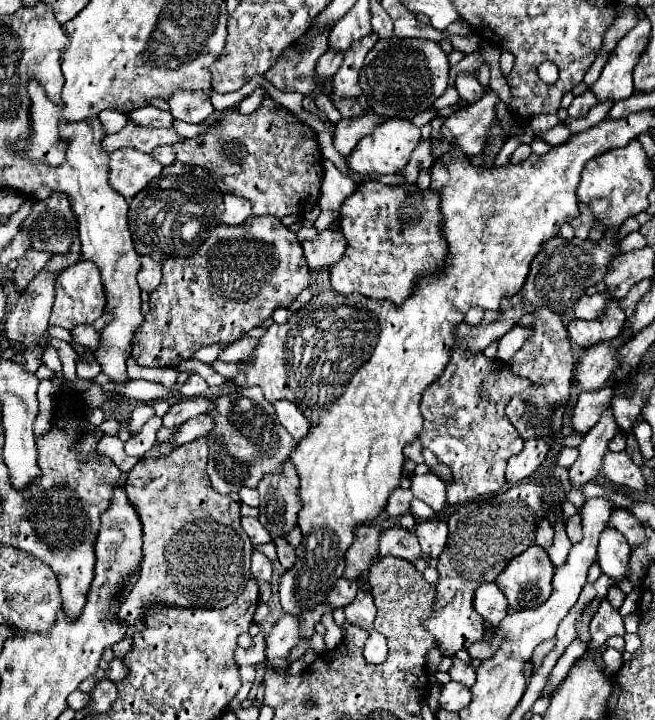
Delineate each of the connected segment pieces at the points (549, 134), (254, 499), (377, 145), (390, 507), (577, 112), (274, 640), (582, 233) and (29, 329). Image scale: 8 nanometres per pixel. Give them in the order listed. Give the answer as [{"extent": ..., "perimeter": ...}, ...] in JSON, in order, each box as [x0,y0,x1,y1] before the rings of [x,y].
[{"extent":[535,121,573,147],"perimeter":[[[559,121],[555,127],[551,127],[551,129],[547,129],[547,131],[539,131],[539,133],[535,133],[535,137],[543,139],[545,143],[549,143],[549,145],[553,145],[553,147],[565,143],[571,135],[573,135],[573,131],[571,131],[569,125],[563,123],[563,121]]]},{"extent":[239,487,259,507],"perimeter":[[[243,487],[239,491],[239,499],[241,503],[247,503],[251,507],[257,507],[259,505],[259,495],[257,495],[257,489],[249,489],[249,487]]]},{"extent":[345,119,421,179],"perimeter":[[[387,119],[385,123],[381,123],[371,135],[365,135],[357,145],[355,149],[351,151],[351,155],[345,157],[347,161],[347,167],[351,173],[357,173],[357,175],[365,175],[369,179],[373,179],[373,175],[387,175],[387,173],[399,173],[409,157],[411,157],[411,151],[417,147],[419,143],[419,137],[421,137],[421,131],[419,127],[415,127],[411,121],[395,121],[395,119]]]},{"extent":[385,489,413,517],"perimeter":[[[397,489],[397,491],[393,491],[391,493],[391,497],[389,497],[389,501],[387,501],[387,507],[385,507],[385,511],[391,515],[391,517],[401,517],[401,515],[405,515],[405,513],[409,513],[409,503],[411,503],[411,499],[413,499],[412,491],[405,491],[405,489]]]},{"extent":[567,89,599,117],"perimeter":[[[587,89],[585,93],[577,95],[571,103],[571,107],[567,109],[569,111],[569,117],[585,117],[589,113],[591,107],[595,107],[599,103],[599,99],[591,93],[591,89]]]},{"extent":[267,615,305,661],"perimeter":[[[283,615],[273,631],[267,637],[267,661],[273,661],[277,657],[287,657],[293,647],[299,645],[299,641],[305,641],[299,629],[299,621],[295,615]]]},{"extent":[569,203,597,239],"perimeter":[[[579,203],[579,211],[581,211],[581,215],[575,217],[575,219],[571,219],[569,223],[573,225],[575,235],[577,235],[579,239],[587,239],[587,237],[589,237],[589,231],[595,227],[597,221],[595,221],[595,217],[591,217],[591,209],[587,209],[587,205]]]},{"extent":[5,271,55,373],"perimeter":[[[41,271],[29,283],[29,287],[21,293],[21,299],[11,309],[11,313],[5,321],[5,335],[7,335],[9,343],[23,343],[23,345],[29,347],[29,351],[23,351],[23,357],[25,357],[25,369],[31,371],[31,373],[35,373],[37,367],[41,365],[41,349],[37,347],[37,343],[47,343],[43,333],[47,331],[47,325],[49,325],[49,313],[51,313],[53,295],[55,295],[53,293],[53,283],[55,283],[55,275],[49,275],[47,271]]]}]

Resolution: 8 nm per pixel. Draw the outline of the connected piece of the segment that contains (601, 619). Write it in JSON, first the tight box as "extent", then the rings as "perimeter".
{"extent":[589,599,625,651],"perimeter":[[[607,599],[601,601],[597,613],[593,615],[591,625],[589,625],[589,633],[591,633],[591,643],[589,643],[591,651],[597,651],[613,635],[625,635],[623,617]]]}

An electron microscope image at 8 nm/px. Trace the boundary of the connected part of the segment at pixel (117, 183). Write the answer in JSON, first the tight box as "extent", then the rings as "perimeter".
{"extent":[109,149,163,199],"perimeter":[[[117,149],[111,153],[109,161],[111,187],[123,193],[125,199],[135,197],[147,183],[163,171],[163,165],[155,161],[149,153],[137,149]]]}

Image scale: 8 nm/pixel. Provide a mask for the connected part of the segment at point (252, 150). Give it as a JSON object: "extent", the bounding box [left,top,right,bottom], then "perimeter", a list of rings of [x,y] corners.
{"extent":[173,97,323,219],"perimeter":[[[269,97],[263,99],[261,107],[251,115],[241,115],[237,111],[225,113],[209,133],[203,133],[195,139],[183,139],[173,147],[179,163],[199,165],[205,171],[209,171],[223,193],[239,195],[251,201],[255,215],[273,215],[281,219],[285,215],[299,215],[311,211],[317,205],[319,189],[323,183],[323,163],[315,131],[309,129],[301,119],[297,119],[289,109],[285,109]]]}

